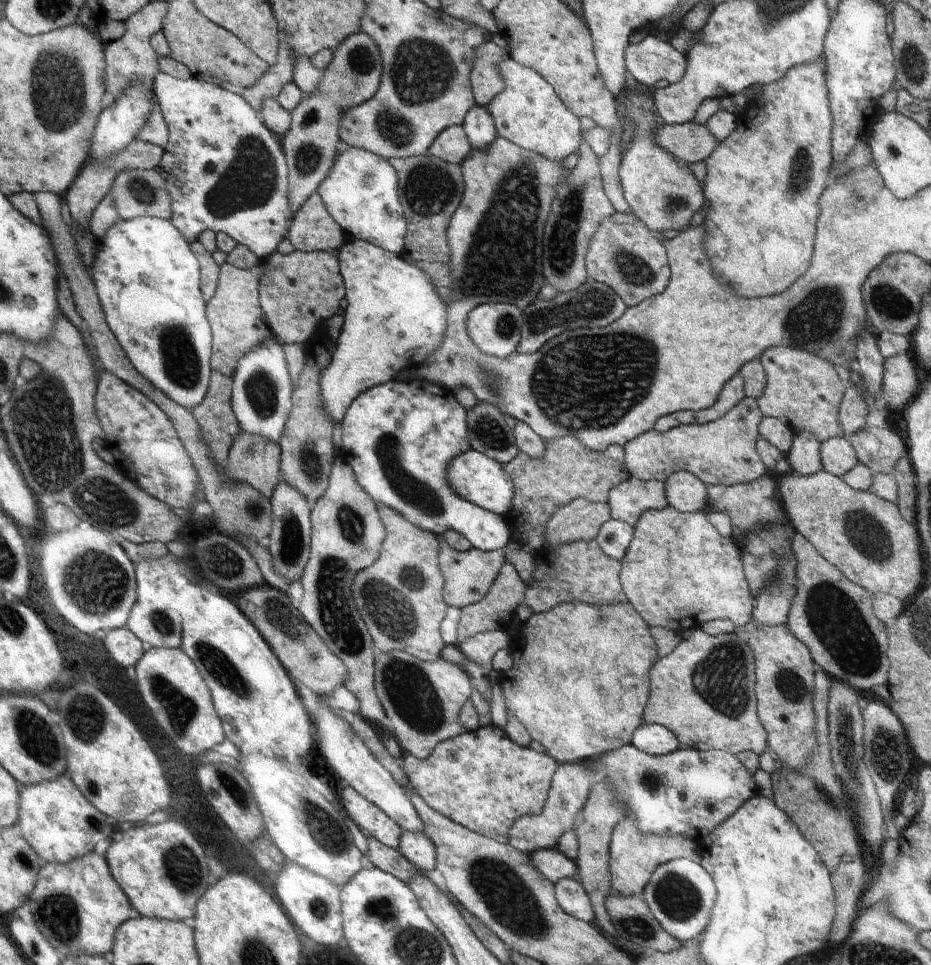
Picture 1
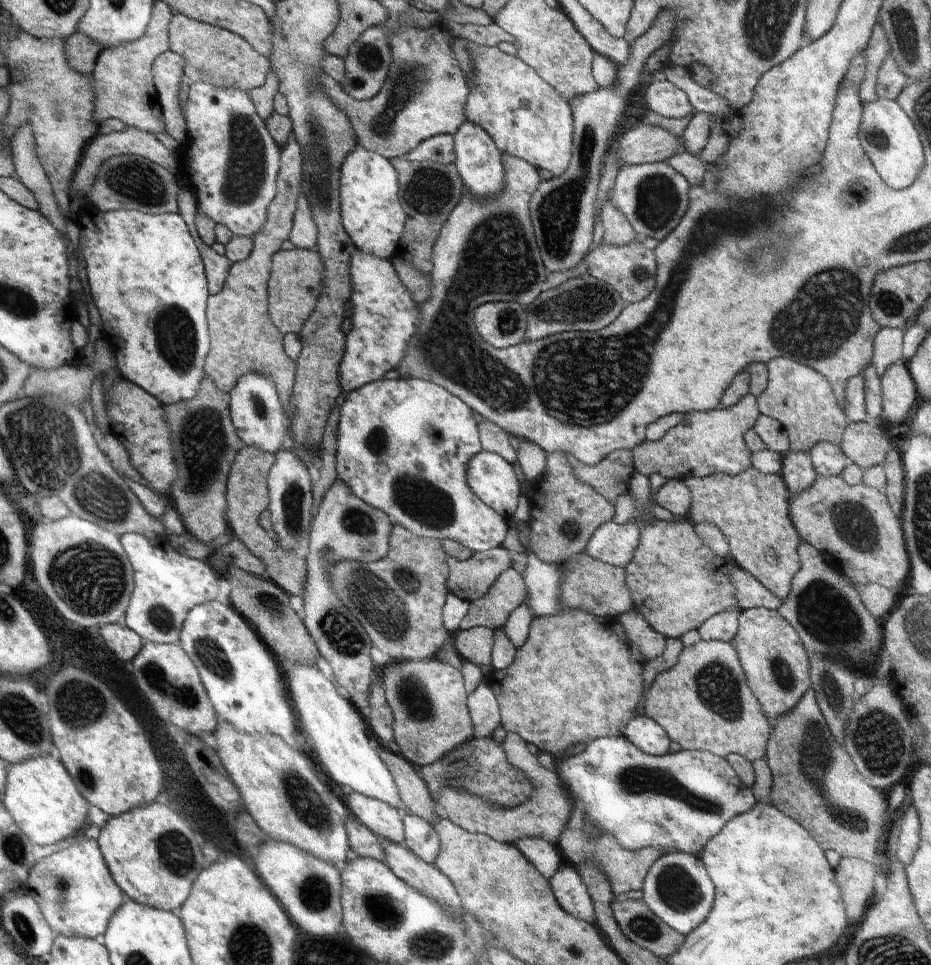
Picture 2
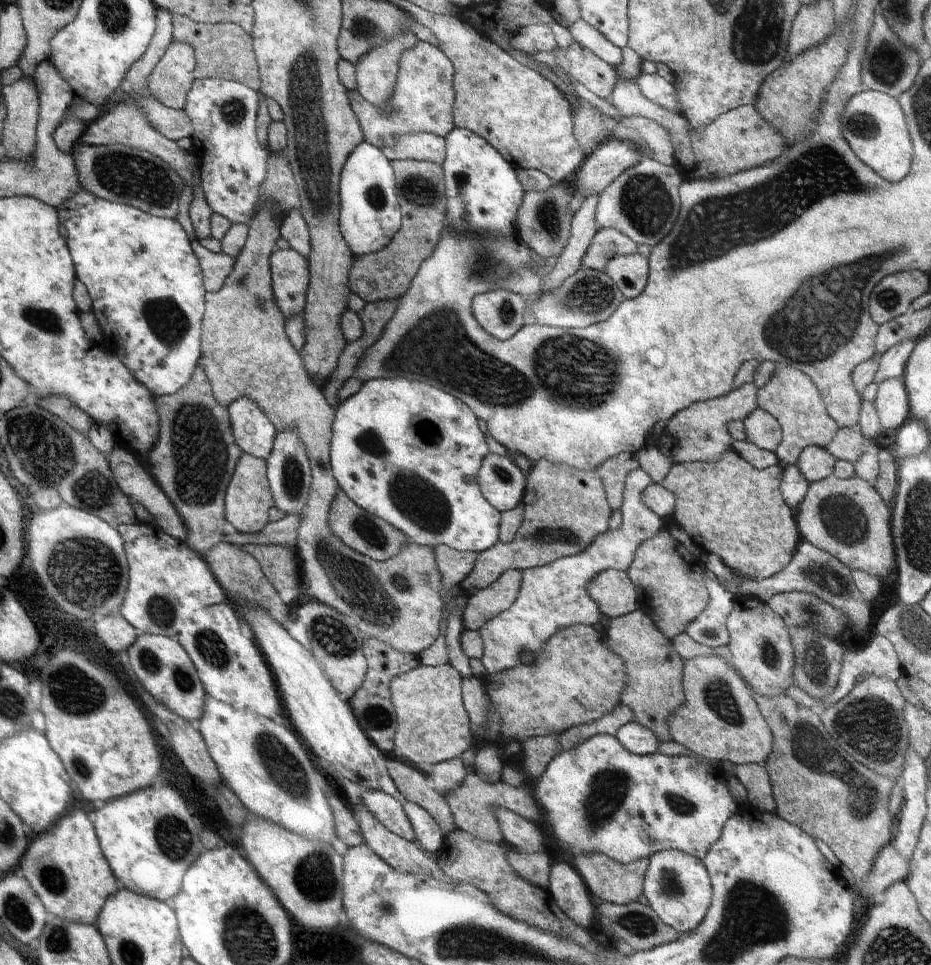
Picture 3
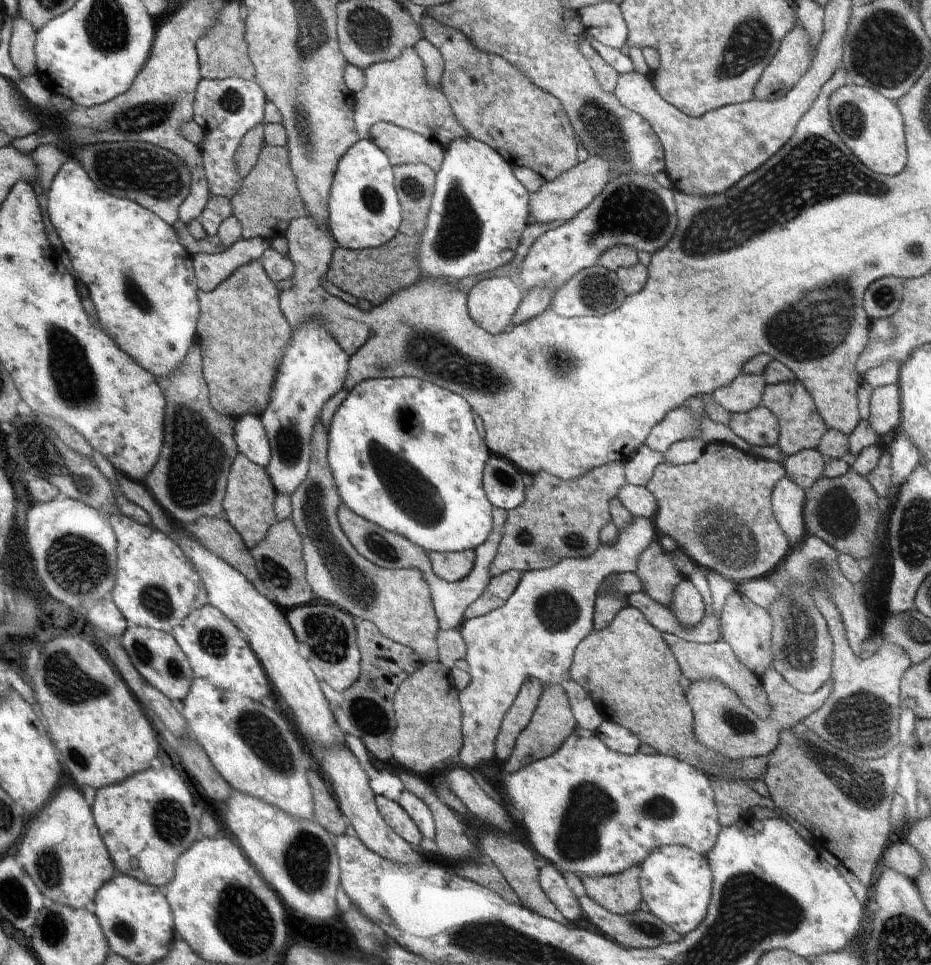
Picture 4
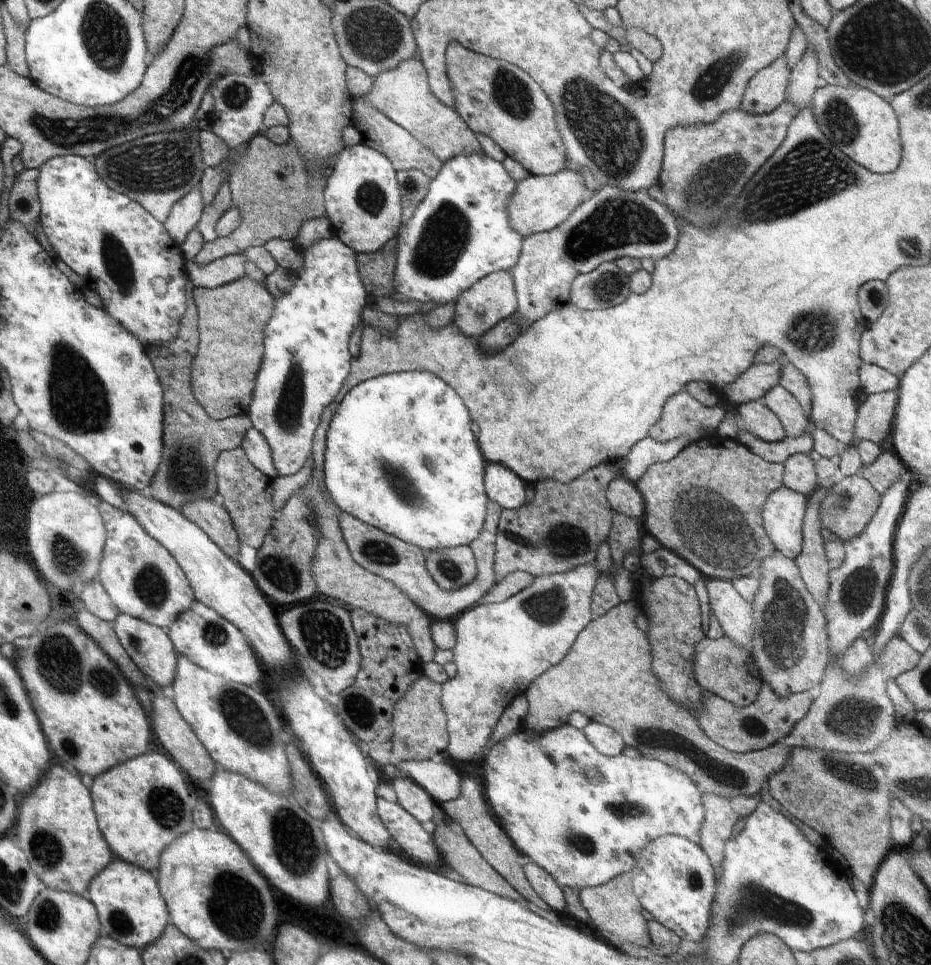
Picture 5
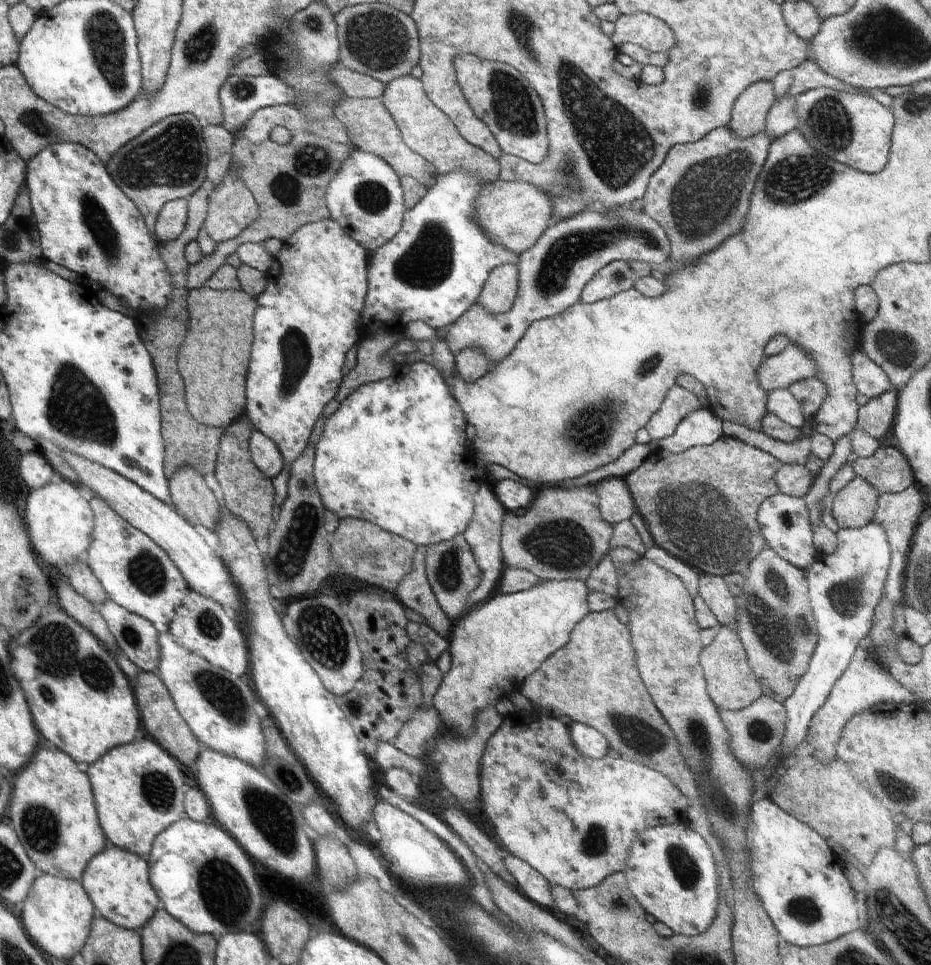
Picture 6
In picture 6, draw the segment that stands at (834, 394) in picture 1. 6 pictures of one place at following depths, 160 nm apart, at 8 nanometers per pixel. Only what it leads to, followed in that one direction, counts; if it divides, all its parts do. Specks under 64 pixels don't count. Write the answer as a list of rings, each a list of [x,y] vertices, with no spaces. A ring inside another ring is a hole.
[[[777,389],[767,392],[767,394],[766,408],[768,408],[768,413],[774,414],[779,420],[786,422],[793,428],[801,428],[804,425],[806,418],[802,413],[800,404],[790,394],[790,390]]]

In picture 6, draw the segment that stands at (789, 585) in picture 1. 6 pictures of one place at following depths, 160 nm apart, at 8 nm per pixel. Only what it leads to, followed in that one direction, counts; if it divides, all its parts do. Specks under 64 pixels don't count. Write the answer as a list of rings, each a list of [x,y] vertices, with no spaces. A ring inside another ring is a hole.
[[[723,435],[713,444],[697,445],[679,454],[652,449],[643,464],[623,480],[634,500],[636,512],[647,524],[655,545],[699,573],[723,578],[731,573],[744,575],[748,572],[750,562],[766,548],[757,513],[764,500],[778,493],[778,486],[773,479],[782,465],[760,448]]]

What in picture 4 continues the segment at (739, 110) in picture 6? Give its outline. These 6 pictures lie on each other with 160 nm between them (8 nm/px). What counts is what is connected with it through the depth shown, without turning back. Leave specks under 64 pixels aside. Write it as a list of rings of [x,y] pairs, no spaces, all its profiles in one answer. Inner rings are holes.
[[[802,26],[792,28],[778,48],[772,62],[764,68],[754,86],[754,99],[774,102],[794,88],[812,65],[815,52],[810,48],[810,36]]]

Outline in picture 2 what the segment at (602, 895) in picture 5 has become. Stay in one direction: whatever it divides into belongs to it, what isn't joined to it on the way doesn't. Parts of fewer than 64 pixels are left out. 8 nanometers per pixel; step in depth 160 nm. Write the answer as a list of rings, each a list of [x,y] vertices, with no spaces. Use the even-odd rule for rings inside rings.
[[[564,829],[559,836],[558,847],[570,865],[594,861],[608,877],[615,899],[621,899],[630,890],[642,890],[644,877],[649,868],[669,851],[662,847],[644,847],[628,850],[621,847],[612,835],[604,833],[599,837],[587,837],[582,829]]]

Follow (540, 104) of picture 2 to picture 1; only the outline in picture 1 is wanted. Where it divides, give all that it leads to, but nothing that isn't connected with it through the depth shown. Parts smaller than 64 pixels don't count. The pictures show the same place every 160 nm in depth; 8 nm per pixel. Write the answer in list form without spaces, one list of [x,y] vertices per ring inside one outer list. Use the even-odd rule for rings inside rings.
[[[513,59],[503,61],[500,72],[505,88],[484,107],[492,115],[497,136],[548,160],[563,160],[576,152],[583,139],[580,119],[566,108],[554,88],[537,72]]]

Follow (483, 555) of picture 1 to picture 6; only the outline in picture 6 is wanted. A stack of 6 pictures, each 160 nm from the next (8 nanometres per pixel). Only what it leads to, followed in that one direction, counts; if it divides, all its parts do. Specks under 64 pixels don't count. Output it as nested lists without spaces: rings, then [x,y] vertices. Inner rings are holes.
[[[576,486],[576,488],[545,487],[536,492],[526,514],[516,516],[506,510],[501,528],[501,548],[505,567],[513,567],[532,572],[542,581],[582,580],[585,582],[600,560],[608,555],[613,536],[613,526],[606,524],[598,512],[598,496],[594,486]]]

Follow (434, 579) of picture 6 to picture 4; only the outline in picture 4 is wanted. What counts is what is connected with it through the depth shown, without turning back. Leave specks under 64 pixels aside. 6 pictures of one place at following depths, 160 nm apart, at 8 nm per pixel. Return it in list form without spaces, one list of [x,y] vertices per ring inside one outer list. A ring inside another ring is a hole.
[[[474,550],[442,553],[426,551],[433,574],[445,582],[454,583],[467,578],[475,562]]]

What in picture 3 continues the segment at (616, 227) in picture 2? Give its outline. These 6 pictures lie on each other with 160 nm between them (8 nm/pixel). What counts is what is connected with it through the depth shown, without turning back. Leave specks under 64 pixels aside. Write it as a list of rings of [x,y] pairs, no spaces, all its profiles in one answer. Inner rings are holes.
[[[615,228],[600,229],[592,239],[582,259],[582,268],[603,271],[606,263],[615,256],[637,252],[637,244]]]

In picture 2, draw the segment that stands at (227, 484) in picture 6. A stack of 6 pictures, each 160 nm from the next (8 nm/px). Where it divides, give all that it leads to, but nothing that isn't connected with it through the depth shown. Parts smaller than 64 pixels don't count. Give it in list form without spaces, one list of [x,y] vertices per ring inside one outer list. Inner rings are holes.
[[[244,445],[238,451],[229,470],[227,490],[227,523],[230,533],[240,539],[246,548],[264,562],[267,578],[277,584],[289,595],[300,596],[303,593],[306,580],[307,559],[305,552],[300,551],[288,554],[277,542],[272,533],[266,532],[258,522],[258,517],[269,508],[269,490],[267,476],[274,466],[275,453],[264,452],[258,447]]]

